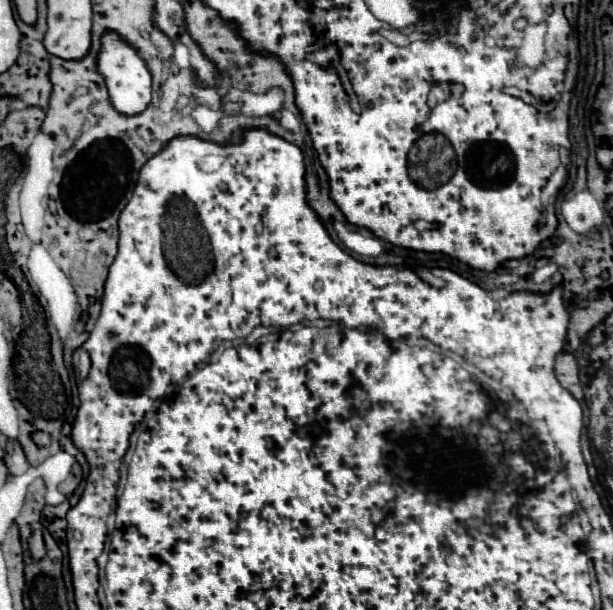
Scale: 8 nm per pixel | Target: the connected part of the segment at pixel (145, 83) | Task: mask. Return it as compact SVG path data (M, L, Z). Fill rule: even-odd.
M105 33L101 41L103 41L103 45L101 45L101 53L99 53L99 71L105 77L111 105L121 115L143 113L151 101L151 75L149 75L147 65L137 55L137 51L131 45L127 45L119 35Z

